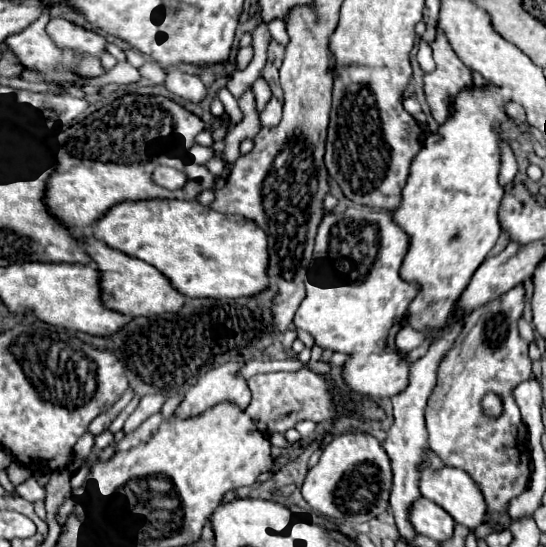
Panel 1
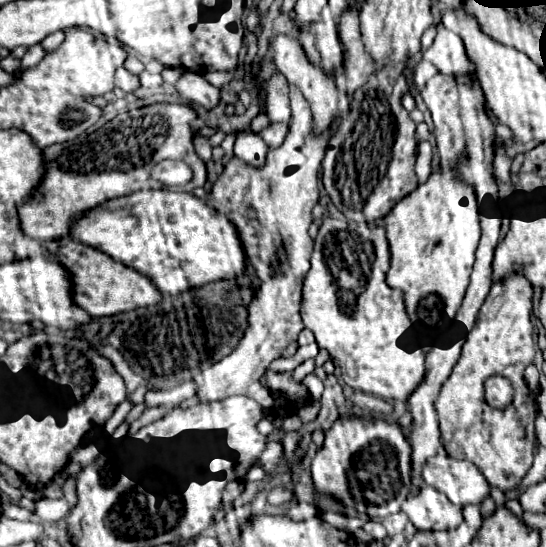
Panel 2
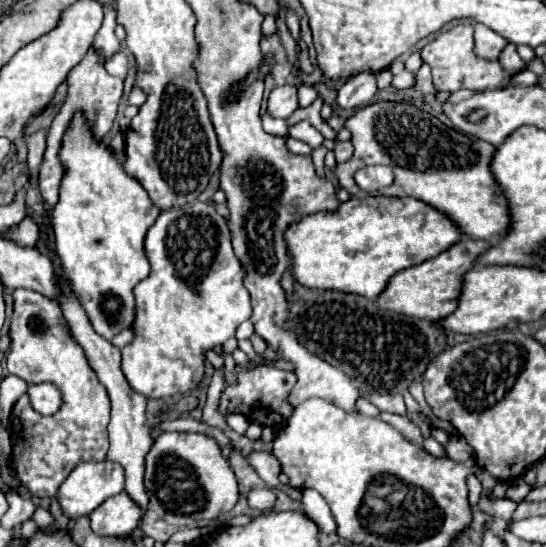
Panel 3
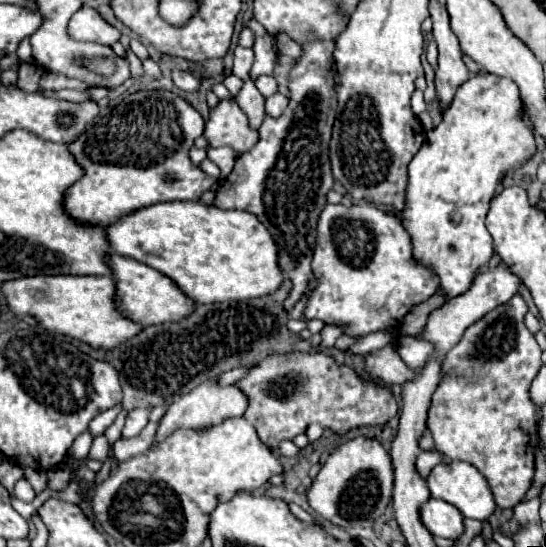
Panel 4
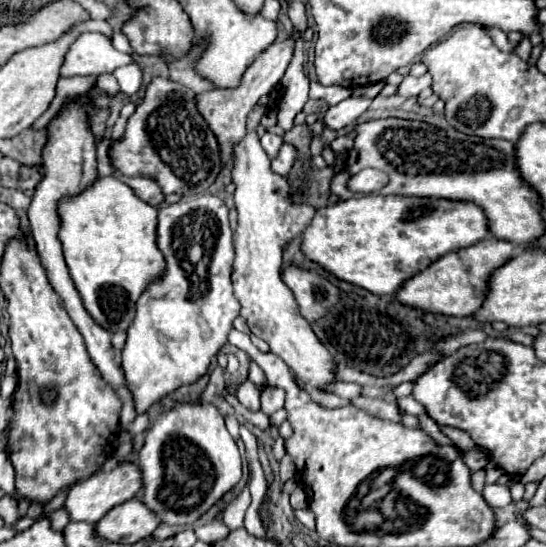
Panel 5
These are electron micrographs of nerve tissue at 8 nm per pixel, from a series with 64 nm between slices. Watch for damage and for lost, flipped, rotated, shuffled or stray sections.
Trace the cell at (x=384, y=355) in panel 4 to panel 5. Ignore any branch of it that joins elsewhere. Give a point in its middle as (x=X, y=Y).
(x=186, y=313)

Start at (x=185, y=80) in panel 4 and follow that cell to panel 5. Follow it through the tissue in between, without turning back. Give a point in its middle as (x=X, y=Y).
(x=350, y=109)

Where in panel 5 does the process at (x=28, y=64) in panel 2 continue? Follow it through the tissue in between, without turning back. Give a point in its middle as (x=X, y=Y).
(x=500, y=39)

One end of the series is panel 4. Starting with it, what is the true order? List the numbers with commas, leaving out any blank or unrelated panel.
4, 1, 3, 2, 5

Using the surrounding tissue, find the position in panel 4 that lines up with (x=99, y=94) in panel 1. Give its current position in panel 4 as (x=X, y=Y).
(x=114, y=96)

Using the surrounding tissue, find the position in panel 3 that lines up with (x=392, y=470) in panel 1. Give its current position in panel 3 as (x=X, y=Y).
(x=148, y=469)

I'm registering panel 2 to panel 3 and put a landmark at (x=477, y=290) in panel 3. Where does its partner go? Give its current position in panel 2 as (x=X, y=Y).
(x=69, y=290)

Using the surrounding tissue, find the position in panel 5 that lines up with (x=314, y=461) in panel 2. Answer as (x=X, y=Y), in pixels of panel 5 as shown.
(x=240, y=467)

